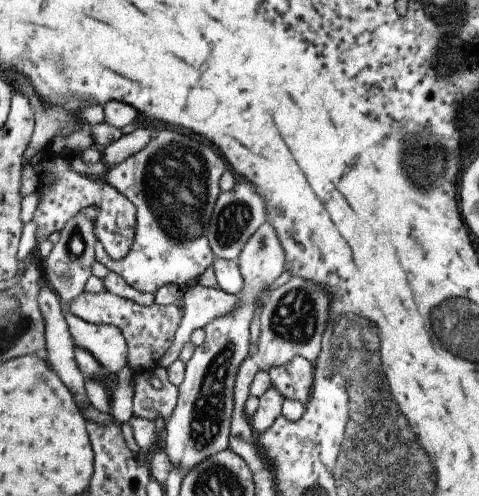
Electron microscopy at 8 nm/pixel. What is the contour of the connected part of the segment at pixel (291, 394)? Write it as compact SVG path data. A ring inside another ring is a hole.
M295 356L287 364L273 366L267 372L271 378L271 386L275 386L285 400L295 400L305 406L305 402L311 398L315 366L307 358Z

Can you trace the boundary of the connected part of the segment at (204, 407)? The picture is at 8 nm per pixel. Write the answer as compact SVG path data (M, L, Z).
M269 222L261 224L251 234L235 262L245 282L241 294L237 294L239 304L229 316L217 318L201 328L205 332L205 340L201 346L195 348L193 358L189 358L189 362L185 364L185 378L177 388L177 406L173 408L161 432L159 448L167 454L173 468L179 468L183 474L197 468L203 460L209 460L211 456L229 448L235 376L241 362L257 348L249 346L249 322L253 310L259 304L259 298L263 298L273 280L277 280L285 272L285 254L277 240L277 232Z

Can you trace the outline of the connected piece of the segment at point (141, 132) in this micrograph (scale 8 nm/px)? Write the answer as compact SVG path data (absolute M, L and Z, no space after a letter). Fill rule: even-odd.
M137 126L137 130L133 130L131 134L121 136L117 142L113 142L113 144L107 146L107 148L103 148L103 150L101 150L101 154L103 154L101 162L103 162L107 168L119 166L123 160L127 160L127 158L131 158L133 154L137 154L139 150L143 150L149 140L151 140L149 130Z

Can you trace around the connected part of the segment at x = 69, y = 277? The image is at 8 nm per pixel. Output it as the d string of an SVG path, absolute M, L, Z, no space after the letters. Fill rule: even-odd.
M81 210L75 214L65 228L59 232L59 240L53 246L53 252L45 258L45 272L47 272L47 284L49 288L59 296L59 302L65 306L69 300L79 296L85 290L87 278L91 278L91 264L95 262L95 224L91 218L91 212Z

